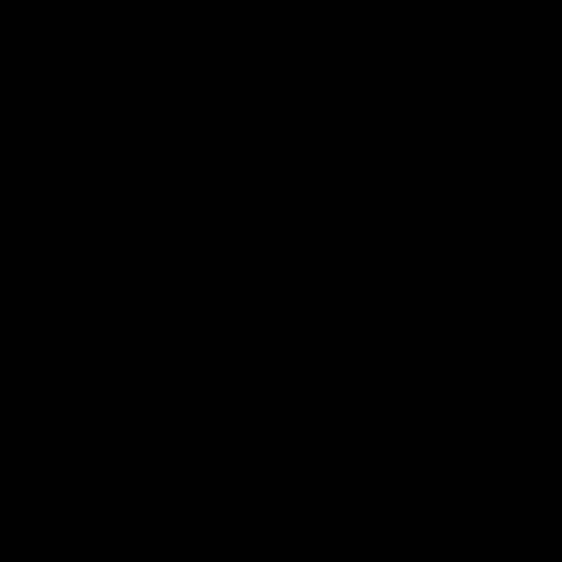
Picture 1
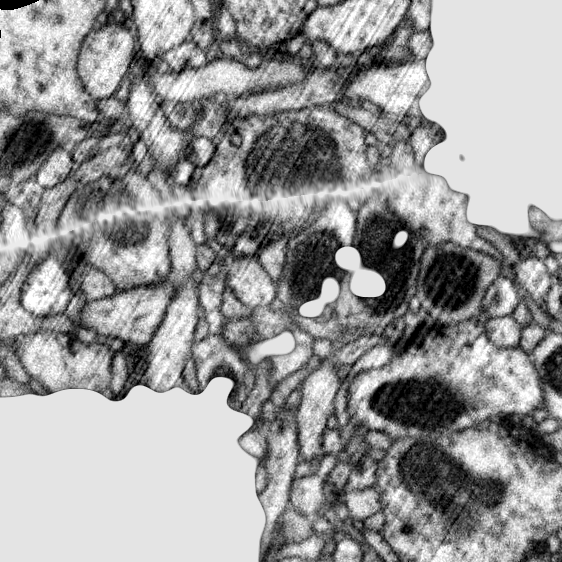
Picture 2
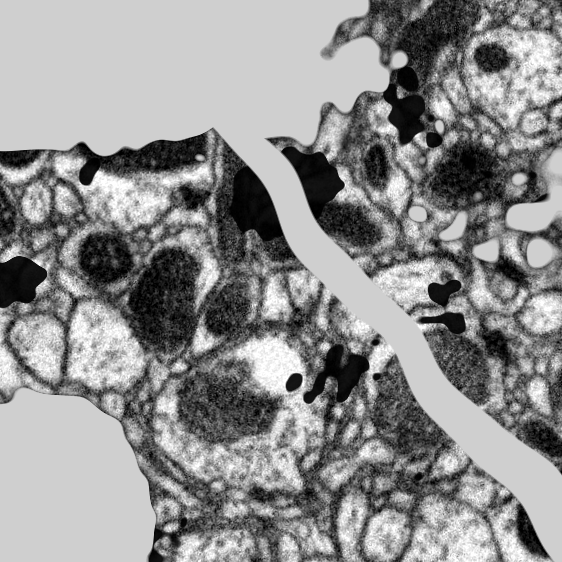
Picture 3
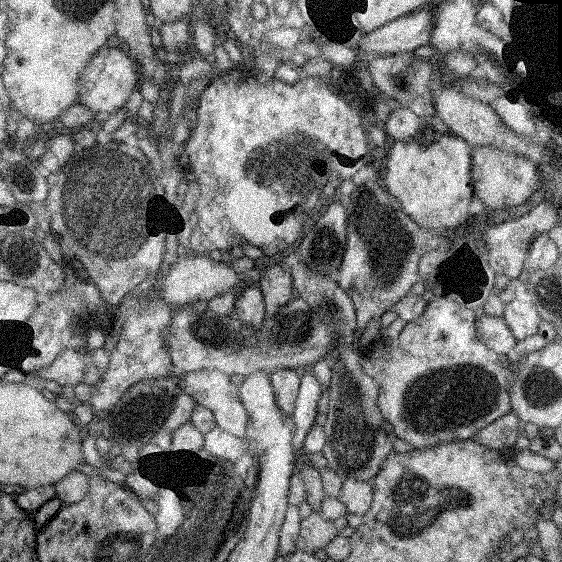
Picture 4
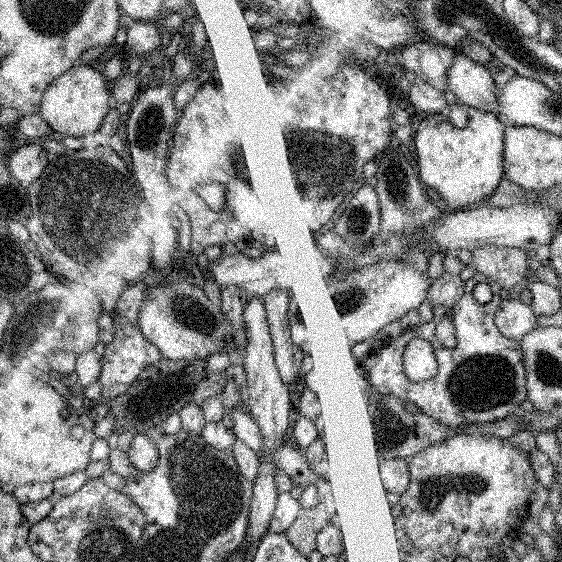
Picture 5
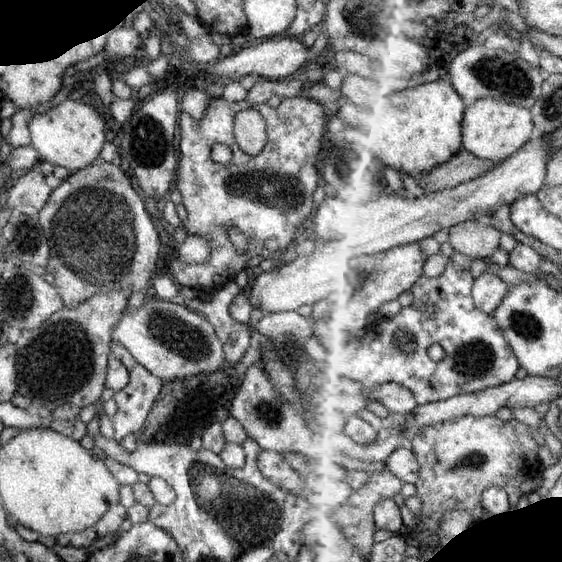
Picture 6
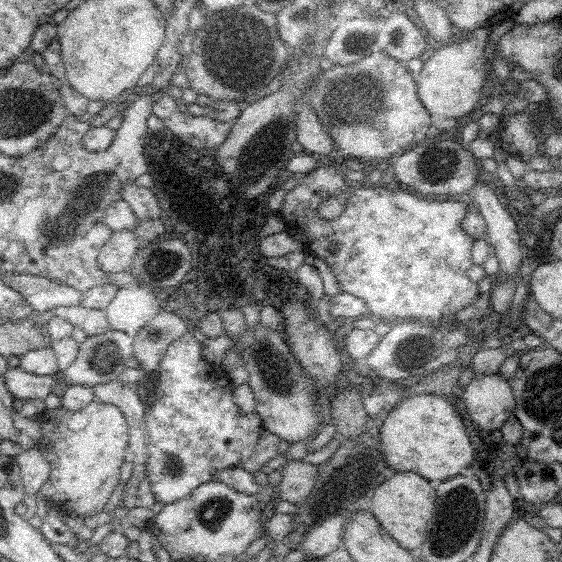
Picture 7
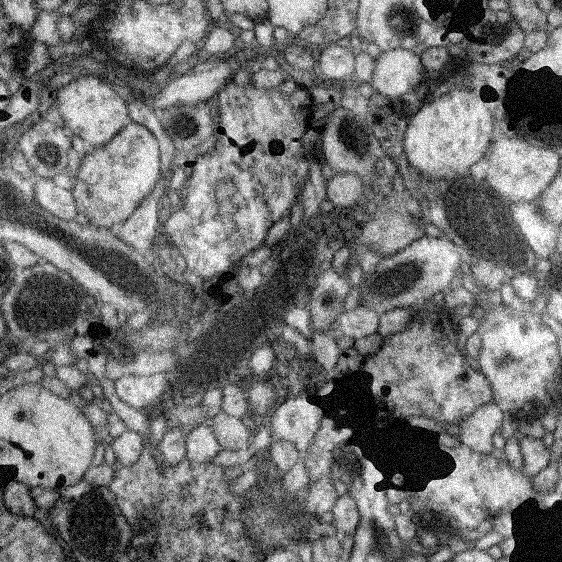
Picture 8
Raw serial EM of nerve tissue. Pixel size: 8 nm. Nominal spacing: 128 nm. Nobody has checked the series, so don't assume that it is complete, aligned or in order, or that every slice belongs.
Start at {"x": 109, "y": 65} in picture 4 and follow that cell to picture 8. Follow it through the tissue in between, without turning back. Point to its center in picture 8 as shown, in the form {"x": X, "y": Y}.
{"x": 91, "y": 109}

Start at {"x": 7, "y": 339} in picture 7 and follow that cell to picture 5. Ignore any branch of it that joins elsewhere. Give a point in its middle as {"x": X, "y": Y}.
{"x": 303, "y": 533}

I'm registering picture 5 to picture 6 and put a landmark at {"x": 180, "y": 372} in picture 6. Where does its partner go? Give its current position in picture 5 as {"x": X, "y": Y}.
{"x": 173, "y": 340}

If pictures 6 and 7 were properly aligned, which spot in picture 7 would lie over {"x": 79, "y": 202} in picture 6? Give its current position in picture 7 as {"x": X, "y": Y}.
{"x": 388, "y": 88}

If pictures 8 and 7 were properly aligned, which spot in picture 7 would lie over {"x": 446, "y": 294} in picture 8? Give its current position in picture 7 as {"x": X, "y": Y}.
{"x": 277, "y": 446}

